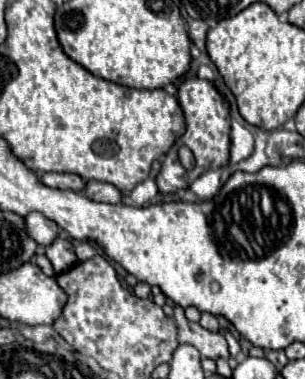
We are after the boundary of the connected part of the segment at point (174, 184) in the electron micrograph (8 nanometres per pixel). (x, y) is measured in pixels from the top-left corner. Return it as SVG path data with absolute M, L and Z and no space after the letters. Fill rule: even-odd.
M176 147L164 157L164 163L156 177L156 185L160 193L176 193L180 189L188 189L186 169L176 163Z

